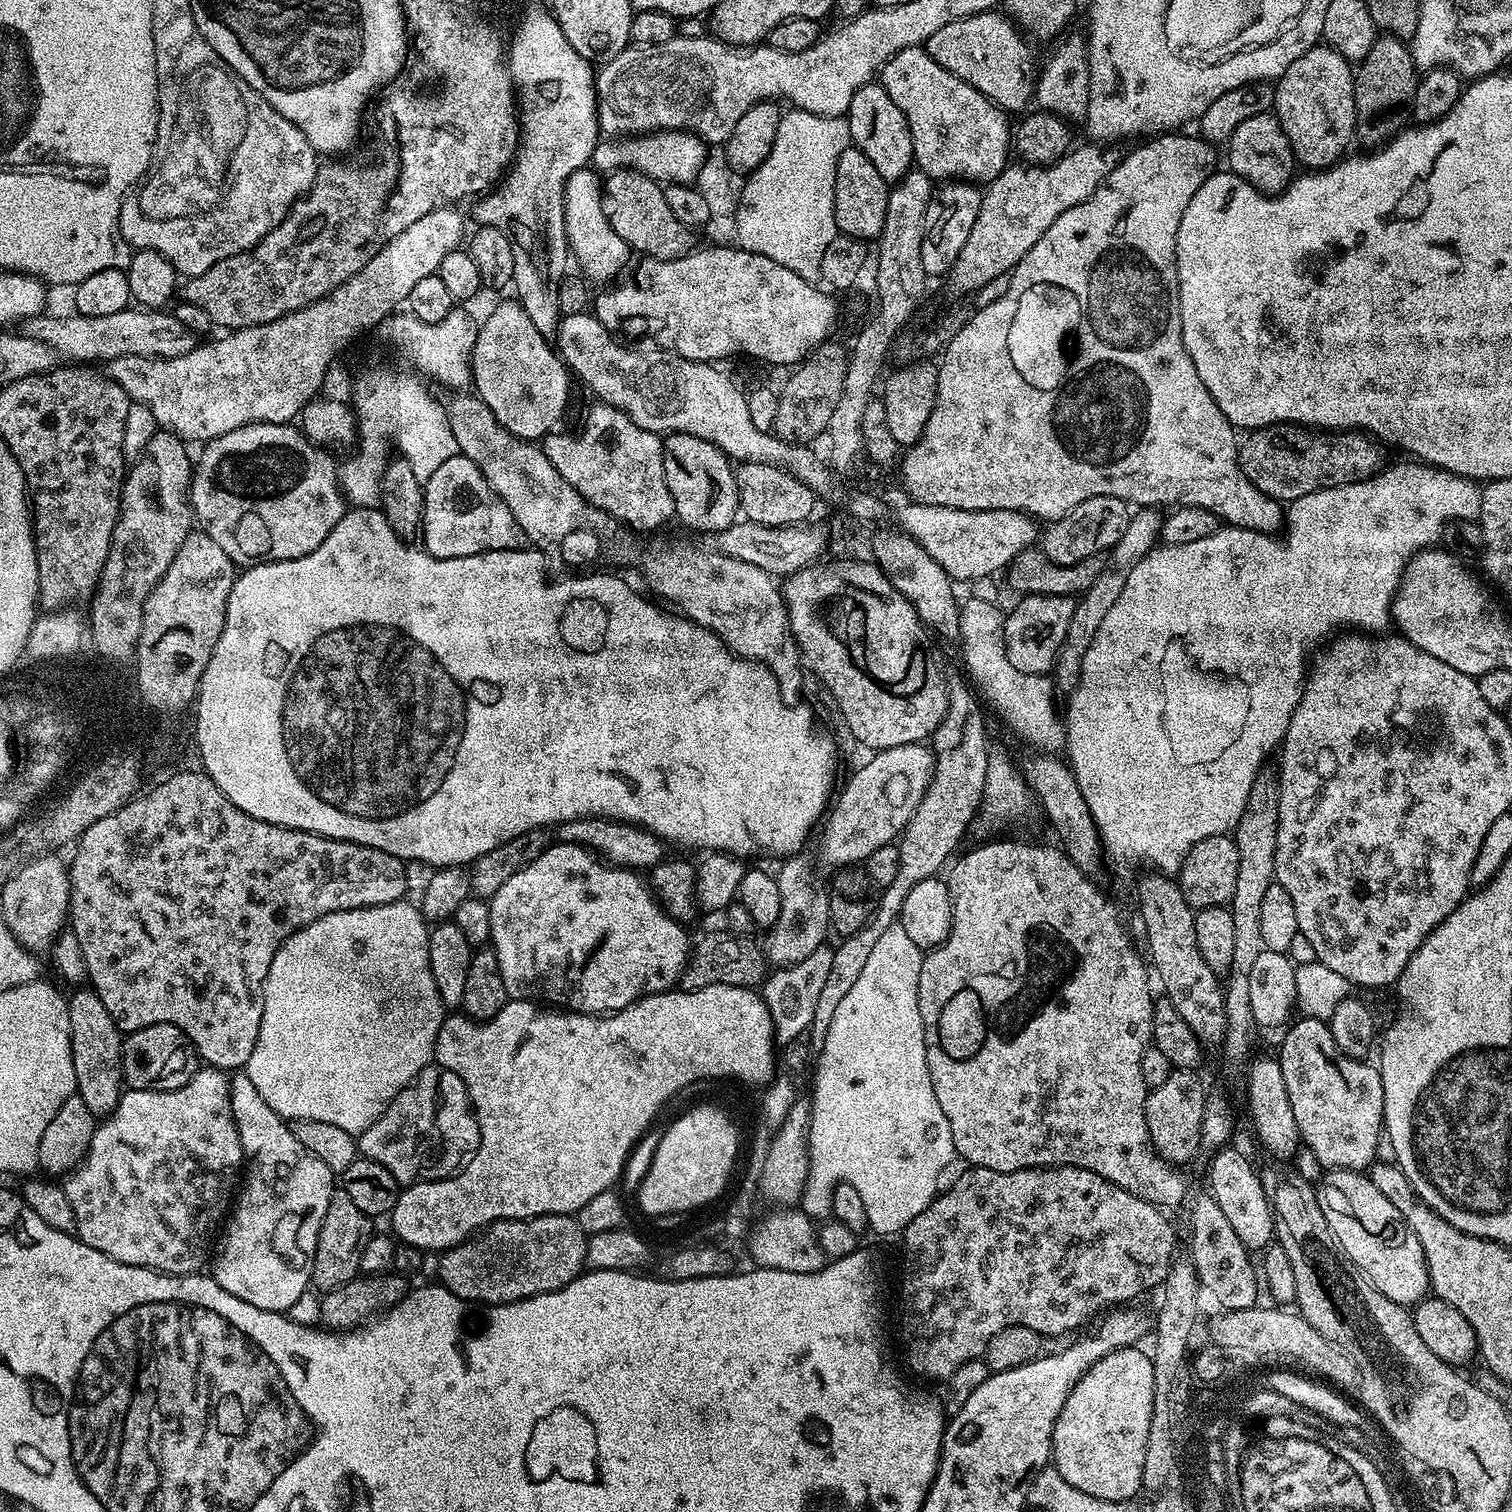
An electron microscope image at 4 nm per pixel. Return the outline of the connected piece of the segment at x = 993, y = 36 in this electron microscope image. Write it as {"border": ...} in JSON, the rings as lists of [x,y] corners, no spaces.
{"border":[[[993,10],[958,18],[941,26],[935,34],[930,34],[922,47],[931,60],[938,62],[938,66],[974,86],[1005,113],[1013,114],[1023,113],[1029,107],[1028,100],[1030,104],[1034,96],[1032,48],[1027,42],[1025,33],[1007,15]]]}

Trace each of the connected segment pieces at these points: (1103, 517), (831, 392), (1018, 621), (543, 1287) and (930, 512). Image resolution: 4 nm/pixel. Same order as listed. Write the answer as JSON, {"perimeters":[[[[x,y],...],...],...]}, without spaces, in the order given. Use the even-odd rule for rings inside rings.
{"perimeters":[[[[1095,496],[1086,498],[1074,510],[1070,510],[1061,520],[1051,521],[1048,528],[1042,532],[1042,547],[1044,553],[1052,562],[1062,566],[1070,566],[1074,562],[1082,562],[1082,558],[1090,558],[1101,550],[1111,550],[1122,538],[1128,525],[1130,506],[1125,500],[1113,496]],[[1104,548],[1104,549],[1100,549]]],[[[825,342],[818,348],[813,348],[806,359],[791,369],[792,377],[778,392],[778,414],[774,414],[774,432],[783,440],[792,444],[807,445],[809,442],[819,441],[824,435],[826,426],[834,414],[834,406],[838,406],[838,398],[842,398],[842,386],[846,382],[848,373],[849,349],[840,344]]],[[[1025,596],[1013,612],[1004,617],[1004,649],[1010,658],[1010,666],[1026,674],[1051,673],[1056,655],[1068,633],[1077,601],[1071,596]]],[[[575,1215],[496,1220],[453,1248],[439,1253],[439,1283],[477,1306],[509,1304],[562,1290],[586,1268],[589,1235]]],[[[913,500],[907,503],[894,514],[897,527],[915,538],[956,582],[978,580],[998,570],[1003,571],[1018,553],[1031,547],[1040,536],[1037,523],[1023,512],[966,511]]]]}

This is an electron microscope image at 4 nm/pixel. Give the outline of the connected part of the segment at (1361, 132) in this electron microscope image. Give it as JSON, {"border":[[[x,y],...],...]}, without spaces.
{"border":[[[1377,35],[1374,46],[1370,46],[1370,54],[1366,54],[1366,58],[1359,61],[1354,79],[1355,139],[1364,144],[1372,144],[1368,146],[1383,145],[1410,120],[1412,99],[1418,79],[1418,69],[1412,61],[1411,47],[1396,36]]]}

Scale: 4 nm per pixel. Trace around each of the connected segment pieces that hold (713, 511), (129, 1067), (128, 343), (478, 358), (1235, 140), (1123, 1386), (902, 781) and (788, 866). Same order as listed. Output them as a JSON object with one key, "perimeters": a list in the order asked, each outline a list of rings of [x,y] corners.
{"perimeters":[[[[674,432],[663,437],[666,486],[674,500],[675,519],[698,532],[715,534],[730,527],[740,514],[735,469],[726,453],[705,438]]],[[[155,1024],[123,1037],[120,1065],[124,1071],[123,1083],[128,1088],[173,1092],[186,1086],[186,1082],[190,1082],[192,1075],[198,1071],[198,1057],[190,1038],[186,1038],[178,1026]]],[[[129,306],[118,314],[101,316],[31,316],[23,321],[23,335],[41,340],[50,345],[59,357],[69,356],[72,362],[111,362],[119,356],[157,356],[158,358],[178,358],[190,354],[198,346],[197,333],[186,330],[182,322],[168,310],[145,310],[140,306]]],[[[512,298],[501,302],[498,310],[479,325],[472,351],[472,384],[475,395],[479,396],[482,402],[486,402],[486,406],[490,406],[490,414],[494,414],[496,421],[510,435],[517,436],[520,440],[536,442],[551,433],[557,427],[555,424],[563,418],[564,411],[568,408],[568,395],[572,392],[574,380],[567,364],[552,364],[554,352],[551,347],[531,348],[528,344],[520,344],[523,336],[532,335],[532,323],[530,318],[526,318],[526,310],[522,310],[519,302]]],[[[1272,112],[1254,114],[1254,118],[1246,118],[1246,122],[1242,122],[1242,126],[1238,126],[1238,130],[1234,130],[1234,134],[1226,142],[1227,148],[1227,167],[1236,176],[1241,176],[1246,182],[1250,182],[1259,192],[1265,194],[1278,193],[1282,189],[1287,188],[1293,179],[1294,171],[1292,172],[1292,168],[1295,169],[1297,163],[1295,156],[1292,154],[1290,138],[1286,138],[1286,130],[1282,130],[1278,118]]],[[[1140,1346],[1119,1348],[1106,1354],[1106,1358],[1094,1362],[1094,1366],[1082,1374],[1074,1390],[1070,1390],[1070,1398],[1066,1398],[1066,1406],[1062,1406],[1058,1422],[1054,1422],[1051,1463],[1058,1474],[1062,1474],[1062,1478],[1066,1478],[1074,1490],[1082,1490],[1082,1494],[1128,1502],[1136,1491],[1141,1491],[1143,1460],[1146,1458],[1144,1438],[1147,1437],[1148,1414],[1156,1388],[1152,1357],[1142,1349]]],[[[924,742],[882,748],[869,756],[872,757],[845,782],[840,797],[838,792],[826,818],[826,828],[820,838],[820,860],[826,867],[832,868],[831,870],[845,869],[866,862],[870,854],[874,854],[874,850],[893,843],[903,833],[914,810],[918,810],[918,802],[922,802],[932,781],[932,771],[936,768],[936,758],[932,749]]],[[[793,854],[783,861],[776,881],[782,890],[782,914],[767,933],[768,945],[762,951],[773,969],[788,968],[805,961],[814,950],[826,944],[824,935],[830,932],[828,895],[825,885],[816,884],[812,860],[805,854]]]]}

